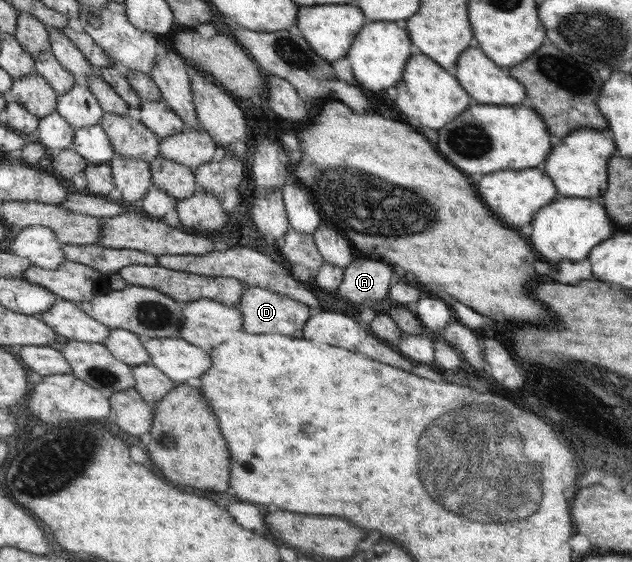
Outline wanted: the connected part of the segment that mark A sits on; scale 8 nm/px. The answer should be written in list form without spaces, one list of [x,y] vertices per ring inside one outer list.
[[[364,256],[344,268],[343,274],[339,294],[347,298],[349,304],[359,306],[378,304],[387,298],[389,288],[402,280],[384,262]]]

